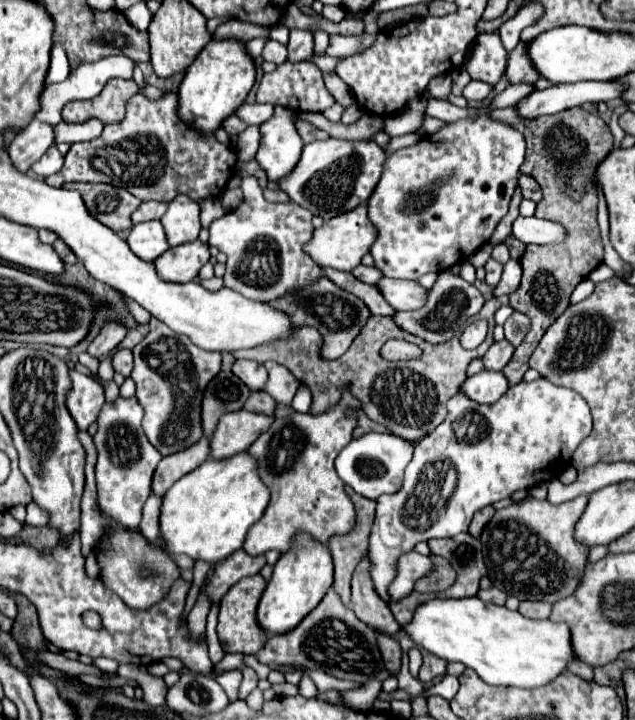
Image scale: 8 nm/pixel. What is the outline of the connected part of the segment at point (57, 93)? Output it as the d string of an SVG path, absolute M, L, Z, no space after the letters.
M118 55L118 57L104 57L96 63L80 63L68 79L64 79L62 83L52 83L52 85L46 85L44 87L44 93L42 93L42 109L40 113L36 113L36 119L38 121L48 121L50 125L58 125L62 121L60 117L60 111L66 103L70 101L84 101L84 99L92 99L96 97L102 87L106 85L108 79L112 77L122 77L122 79L132 79L132 67L134 67L134 61L124 57L124 55Z

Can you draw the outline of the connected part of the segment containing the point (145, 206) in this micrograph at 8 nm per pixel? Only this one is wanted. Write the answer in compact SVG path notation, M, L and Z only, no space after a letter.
M144 201L134 213L132 223L142 223L148 219L160 219L166 213L166 203L162 201Z

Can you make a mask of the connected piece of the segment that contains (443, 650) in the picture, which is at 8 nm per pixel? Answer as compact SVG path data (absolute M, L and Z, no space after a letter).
M478 597L432 599L416 609L412 623L404 629L420 647L446 661L464 663L490 685L538 689L552 683L576 659L566 623L528 619L518 611L484 603Z

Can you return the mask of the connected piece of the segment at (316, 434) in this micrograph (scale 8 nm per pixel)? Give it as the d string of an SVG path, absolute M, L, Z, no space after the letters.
M344 393L342 399L330 407L326 413L292 413L284 419L276 419L272 427L252 443L248 449L256 459L258 459L258 473L262 481L268 485L272 499L270 505L266 507L262 519L252 525L248 531L248 541L244 543L244 551L250 555L264 555L270 549L286 553L292 549L292 541L296 533L308 533L312 539L318 543L328 543L330 537L334 535L346 535L354 529L356 525L356 509L354 503L350 501L348 493L344 491L344 481L340 481L336 469L334 469L334 459L352 441L352 433L358 425L356 417L350 415L350 411L360 409L360 401L352 393Z

